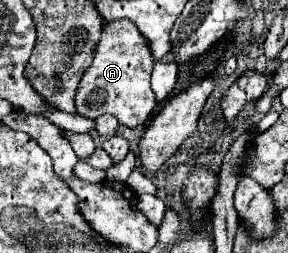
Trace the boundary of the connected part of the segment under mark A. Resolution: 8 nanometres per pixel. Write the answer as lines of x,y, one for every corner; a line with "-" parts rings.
128,18
106,22
96,48
94,62
86,68
76,94
76,110
84,118
96,120
102,114
112,114
122,126
136,128
146,122
156,106
156,96
150,86
152,56
144,44
144,36

